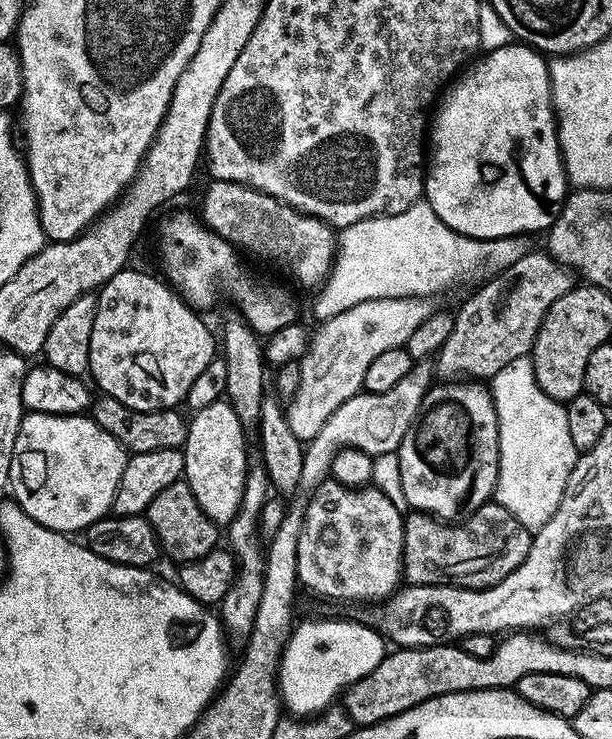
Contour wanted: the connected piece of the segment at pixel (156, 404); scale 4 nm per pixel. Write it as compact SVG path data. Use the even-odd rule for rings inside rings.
M135 266L123 268L118 274L114 274L114 278L110 278L110 282L106 282L96 296L97 313L94 315L94 326L90 335L90 352L88 372L90 376L96 379L95 387L99 389L103 395L114 398L118 402L122 402L122 406L130 406L130 410L142 410L149 412L150 410L162 410L163 408L176 408L183 405L188 398L190 386L194 386L194 382L198 378L198 374L202 374L202 370L206 370L206 366L210 366L212 360L218 356L218 340L210 329L204 325L204 320L197 309L189 306L183 295L175 287L169 286L159 275L151 276L148 272L139 272Z

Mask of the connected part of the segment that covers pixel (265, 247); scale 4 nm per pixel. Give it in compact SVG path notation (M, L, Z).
M212 180L209 185L204 194L203 223L233 248L241 253L249 252L268 264L277 264L304 288L319 289L328 279L338 247L338 236L332 225L245 184Z

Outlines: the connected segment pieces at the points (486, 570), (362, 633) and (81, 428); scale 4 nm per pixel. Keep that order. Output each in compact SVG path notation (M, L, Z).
M489 502L483 504L468 519L456 523L445 522L426 512L409 511L404 516L404 570L403 579L413 584L449 584L455 588L489 588L506 578L530 554L533 533L506 506Z
M304 620L293 627L288 644L280 659L278 687L283 707L293 717L312 718L333 707L332 700L341 695L351 684L366 678L370 670L382 662L386 654L386 640L375 627L367 628L364 624L355 624L352 620Z
M30 412L25 415L20 422L20 429L16 435L14 442L14 450L10 458L10 474L8 475L8 483L10 485L11 499L15 500L18 506L22 506L22 510L26 510L26 514L30 514L30 518L34 518L34 522L42 522L42 526L46 526L55 532L63 532L65 534L83 533L94 522L104 519L105 516L112 512L112 503L116 497L118 490L118 482L122 482L122 470L126 453L124 447L118 443L106 430L102 430L102 426L98 426L95 420L87 415L82 416L51 416L50 414L38 414Z

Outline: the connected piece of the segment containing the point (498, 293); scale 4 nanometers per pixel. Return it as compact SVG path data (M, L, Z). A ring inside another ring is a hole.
M533 250L518 258L518 262L503 269L478 289L460 309L455 309L454 330L450 330L450 338L446 338L434 360L435 375L444 382L460 382L465 378L476 382L491 381L498 370L506 370L514 358L531 353L534 338L542 326L542 318L546 318L546 310L550 310L550 306L554 306L554 302L558 302L558 298L562 298L562 294L569 292L573 286L573 273L563 268L547 251Z

